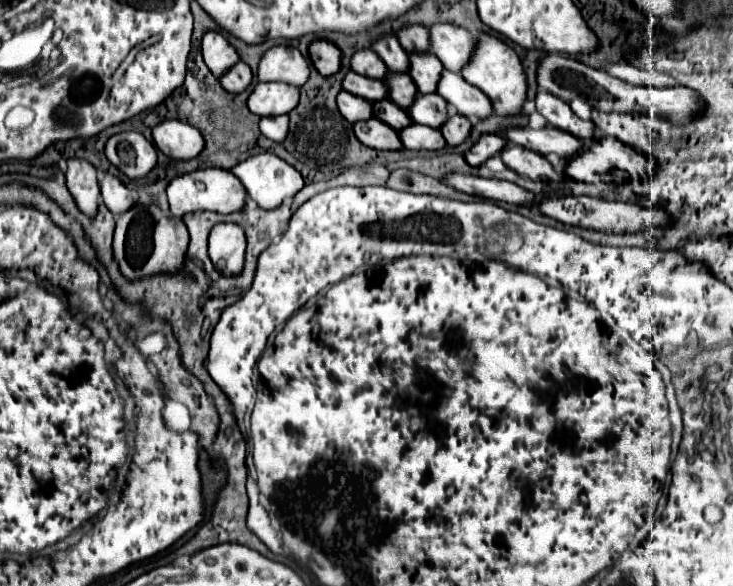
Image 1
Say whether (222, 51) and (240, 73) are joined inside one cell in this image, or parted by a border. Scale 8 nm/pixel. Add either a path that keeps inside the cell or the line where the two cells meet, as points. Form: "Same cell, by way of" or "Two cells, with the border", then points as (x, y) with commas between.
Two cells, with the border (218, 78), (223, 73), (225, 73), (227, 69), (230, 69), (233, 65), (235, 65), (235, 63), (238, 63), (240, 60)

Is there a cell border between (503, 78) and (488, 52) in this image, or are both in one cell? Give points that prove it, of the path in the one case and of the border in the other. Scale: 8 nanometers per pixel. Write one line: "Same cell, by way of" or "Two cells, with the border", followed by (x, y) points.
Same cell, by way of (498, 65)

